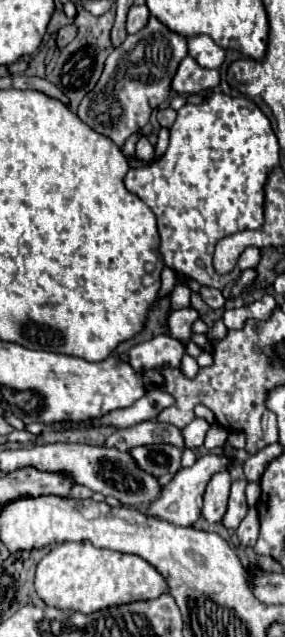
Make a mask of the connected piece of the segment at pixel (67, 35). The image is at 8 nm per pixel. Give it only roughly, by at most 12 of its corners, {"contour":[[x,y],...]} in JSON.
{"contour":[[65,25],[57,33],[57,47],[69,45],[77,35],[75,25]]}

